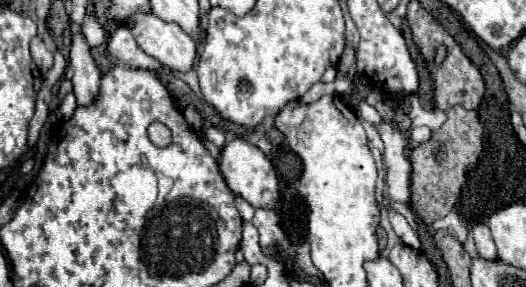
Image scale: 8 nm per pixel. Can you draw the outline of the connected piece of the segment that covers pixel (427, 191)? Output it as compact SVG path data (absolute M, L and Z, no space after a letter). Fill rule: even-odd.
M462 106L450 108L450 122L444 122L438 132L432 134L430 142L420 144L412 150L410 162L414 164L412 172L412 208L416 214L426 222L434 222L442 216L446 216L458 196L460 196L460 184L466 180L468 166L476 164L482 152L482 140L484 140L484 126L478 120L476 110L464 110ZM442 150L444 158L436 158L434 152Z

